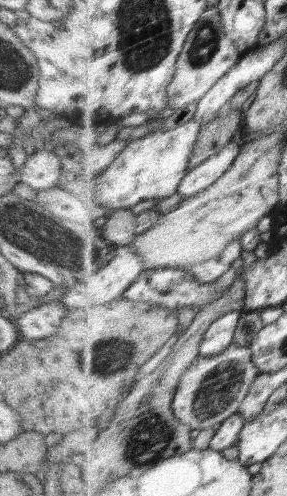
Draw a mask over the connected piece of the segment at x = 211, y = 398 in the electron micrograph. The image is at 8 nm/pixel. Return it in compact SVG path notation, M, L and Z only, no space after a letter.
M234 343L222 354L209 357L199 356L193 362L193 365L188 368L187 373L185 373L179 383L179 389L174 401L174 412L188 428L204 430L217 426L218 423L222 424L226 419L231 418L232 415L240 411L245 399L248 398L253 384L261 374L262 371L260 370L260 366L255 362L254 351L250 348L249 344L240 346Z

